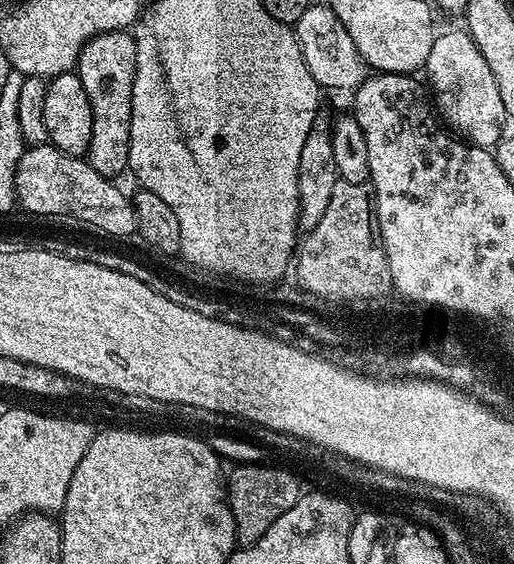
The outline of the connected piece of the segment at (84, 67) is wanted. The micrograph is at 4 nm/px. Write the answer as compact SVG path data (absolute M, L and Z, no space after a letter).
M130 30L101 33L90 39L81 49L77 64L77 74L81 77L81 85L85 85L85 97L89 97L89 105L93 109L93 137L89 141L85 160L103 178L115 181L122 171L128 170L129 161L129 125L133 117L133 81L137 65L137 45L135 36Z

